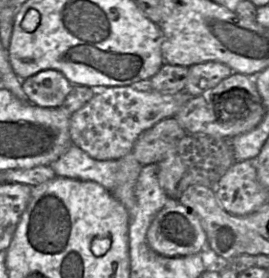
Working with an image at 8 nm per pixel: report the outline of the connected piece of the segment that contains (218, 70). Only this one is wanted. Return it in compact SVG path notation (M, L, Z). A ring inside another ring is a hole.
M217 61L194 64L188 67L184 91L190 96L200 95L232 73L233 70L229 66Z

